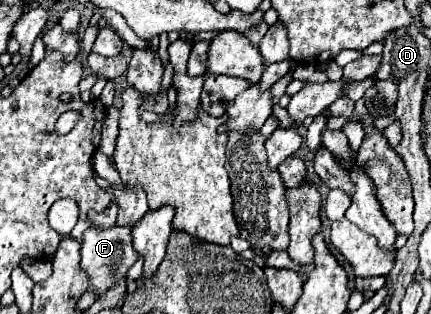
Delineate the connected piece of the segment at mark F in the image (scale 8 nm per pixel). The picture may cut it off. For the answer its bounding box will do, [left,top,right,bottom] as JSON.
[80,224,138,296]

